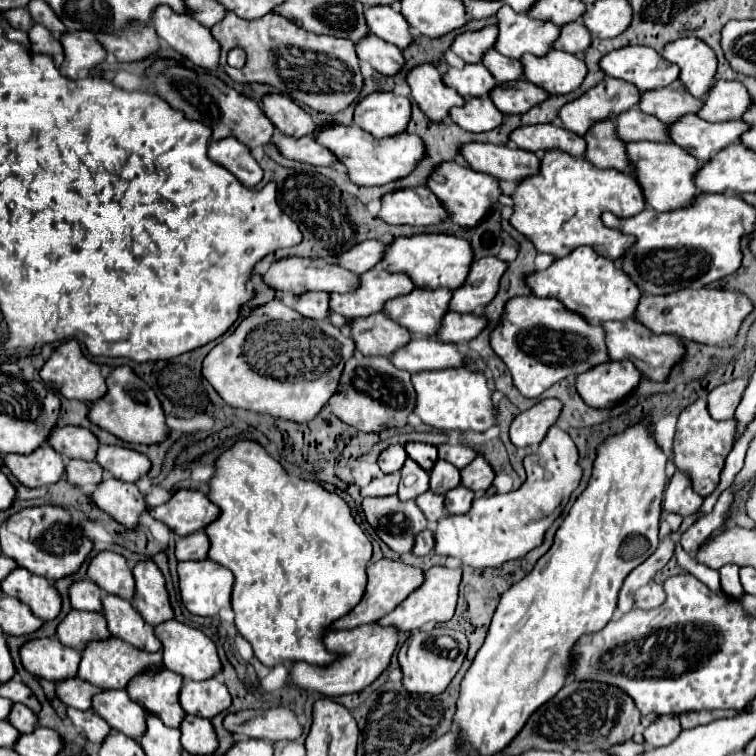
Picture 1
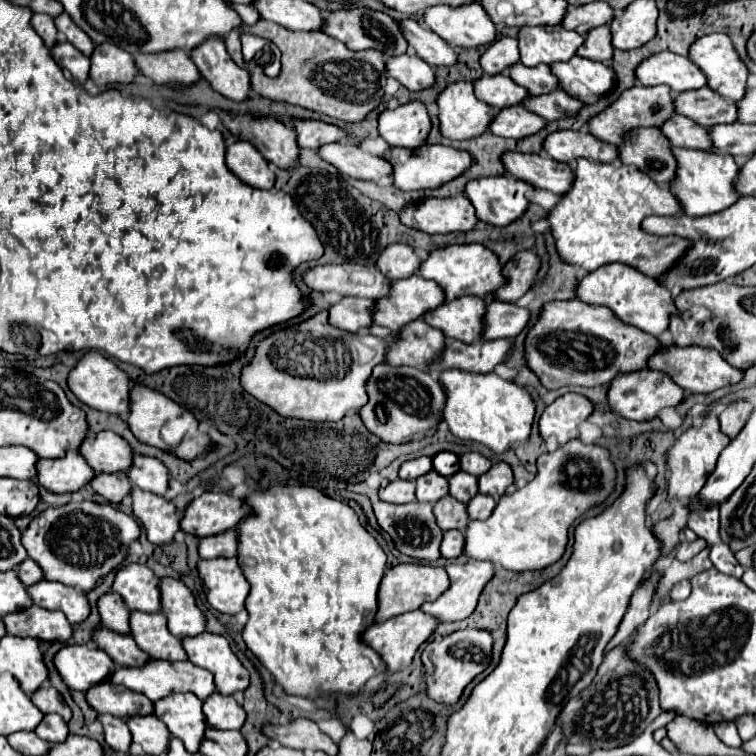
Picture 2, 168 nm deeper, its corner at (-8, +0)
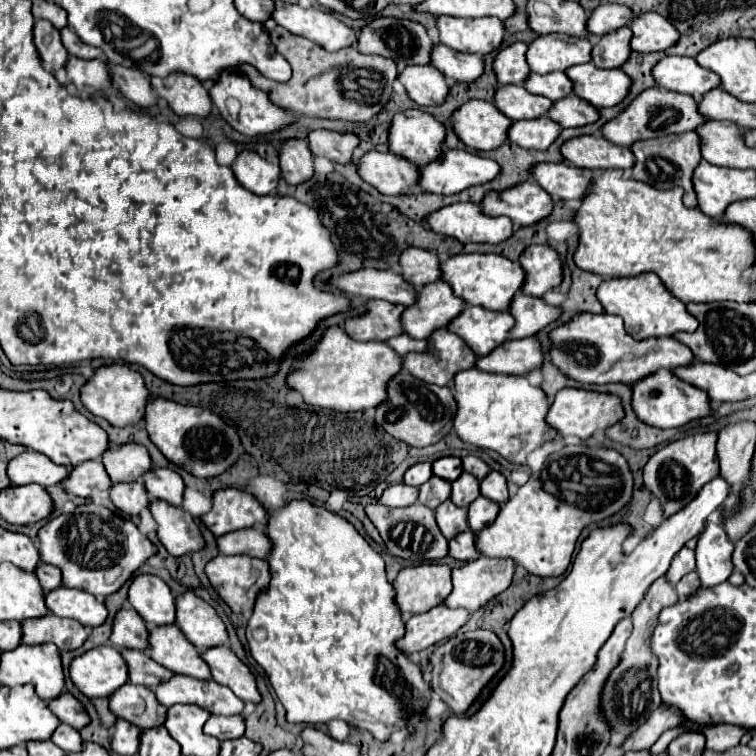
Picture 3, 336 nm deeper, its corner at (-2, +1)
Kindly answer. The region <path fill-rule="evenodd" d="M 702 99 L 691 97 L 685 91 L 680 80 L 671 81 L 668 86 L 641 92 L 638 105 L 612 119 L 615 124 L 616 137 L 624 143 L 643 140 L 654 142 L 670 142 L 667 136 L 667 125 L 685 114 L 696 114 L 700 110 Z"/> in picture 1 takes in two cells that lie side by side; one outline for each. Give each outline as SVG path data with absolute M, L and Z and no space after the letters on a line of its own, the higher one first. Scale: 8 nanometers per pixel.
M675 79L668 86L641 92L637 106L643 114L668 125L685 114L696 114L701 105L702 99L691 97L680 80Z
M638 106L618 114L612 122L615 124L616 137L623 139L624 143L643 140L670 142L667 124L651 115L643 114Z

